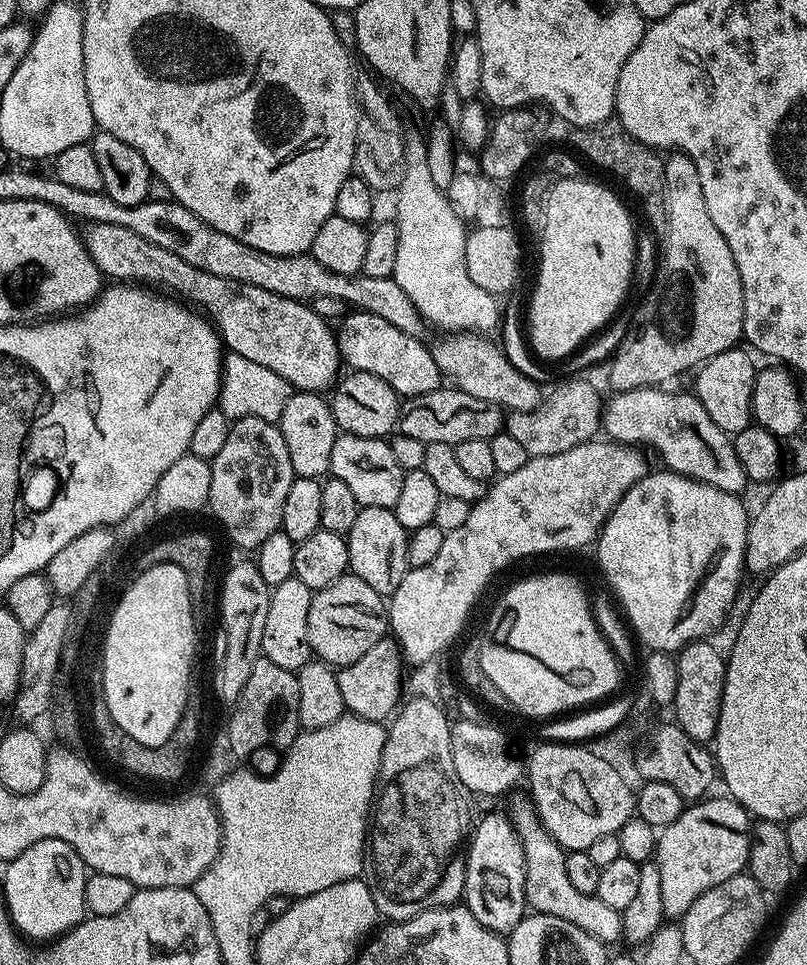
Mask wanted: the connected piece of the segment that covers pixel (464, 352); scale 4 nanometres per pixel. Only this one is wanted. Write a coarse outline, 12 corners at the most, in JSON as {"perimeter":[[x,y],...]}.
{"perimeter":[[470,332],[431,345],[441,377],[508,412],[532,412],[541,385],[501,345]]}

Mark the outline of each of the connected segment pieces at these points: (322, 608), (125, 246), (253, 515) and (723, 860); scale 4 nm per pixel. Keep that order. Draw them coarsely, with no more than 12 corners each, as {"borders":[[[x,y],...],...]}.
{"borders":[[[345,574],[312,593],[308,641],[337,669],[385,639],[385,597]],[[126,226],[82,239],[105,277],[203,310],[228,352],[293,389],[341,375],[305,301],[218,278]],[[233,421],[209,511],[238,547],[281,529],[296,477],[279,425]],[[721,794],[659,829],[665,917],[747,869],[750,813]]]}

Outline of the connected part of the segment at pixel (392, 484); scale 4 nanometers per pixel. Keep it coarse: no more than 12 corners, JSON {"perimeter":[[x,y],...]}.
{"perimeter":[[340,432],[330,472],[361,508],[396,507],[405,474],[379,436]]}

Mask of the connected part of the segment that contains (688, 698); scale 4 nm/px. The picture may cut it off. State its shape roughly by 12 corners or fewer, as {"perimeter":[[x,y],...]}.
{"perimeter":[[708,638],[676,656],[674,720],[691,740],[716,735],[728,669]]}

